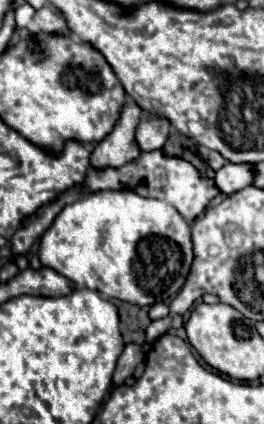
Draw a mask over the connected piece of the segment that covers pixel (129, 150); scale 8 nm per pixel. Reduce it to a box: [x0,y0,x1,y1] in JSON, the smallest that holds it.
[90,105,140,169]

